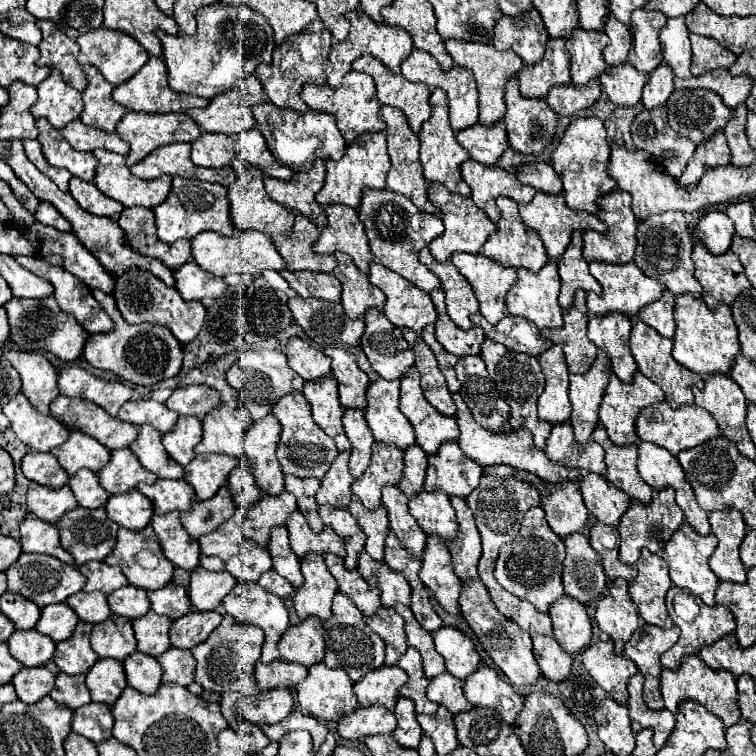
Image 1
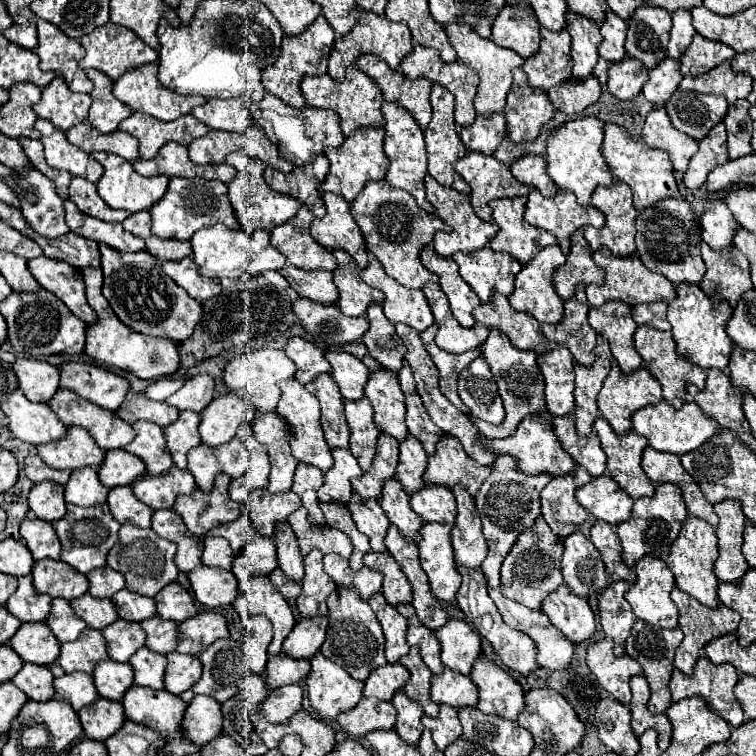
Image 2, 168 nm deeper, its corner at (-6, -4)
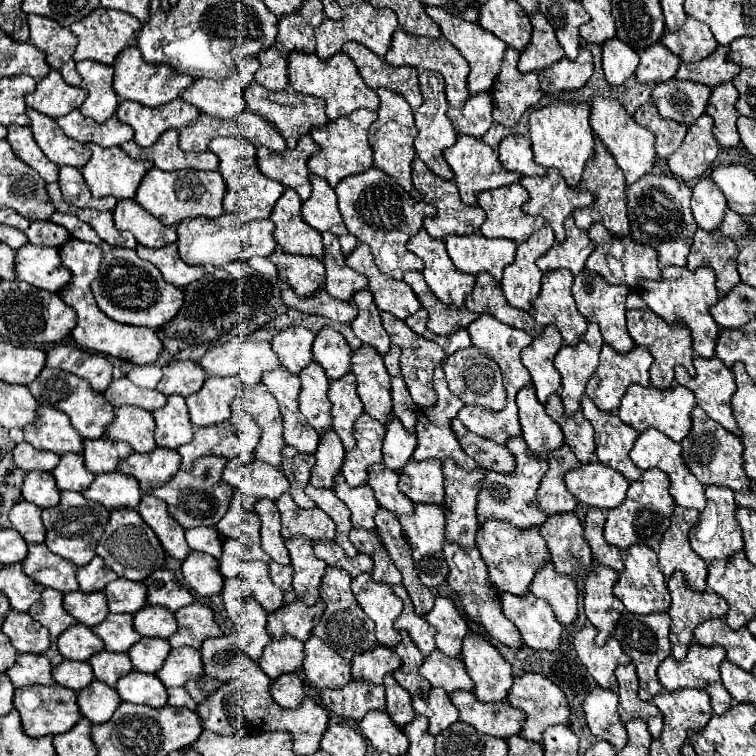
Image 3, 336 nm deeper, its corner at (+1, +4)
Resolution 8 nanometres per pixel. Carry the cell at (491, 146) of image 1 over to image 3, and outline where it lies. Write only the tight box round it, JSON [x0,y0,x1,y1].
[447,93,493,137]

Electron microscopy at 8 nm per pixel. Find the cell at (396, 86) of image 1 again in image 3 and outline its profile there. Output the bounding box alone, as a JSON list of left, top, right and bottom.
[341,41,423,111]

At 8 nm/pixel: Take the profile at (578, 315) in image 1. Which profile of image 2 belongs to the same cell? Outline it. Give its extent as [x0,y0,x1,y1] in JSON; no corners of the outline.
[542,285,596,367]

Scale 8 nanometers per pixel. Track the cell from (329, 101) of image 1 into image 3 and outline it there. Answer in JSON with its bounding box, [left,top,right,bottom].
[289,51,379,121]

